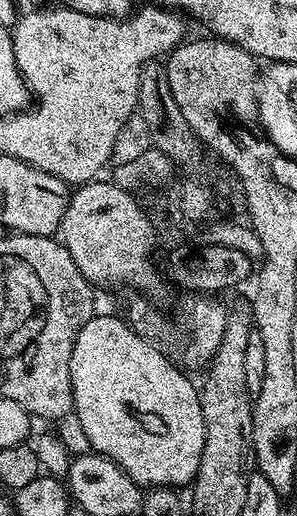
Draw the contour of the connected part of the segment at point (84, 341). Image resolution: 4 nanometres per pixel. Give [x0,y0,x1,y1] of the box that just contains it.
[69,314,205,489]

